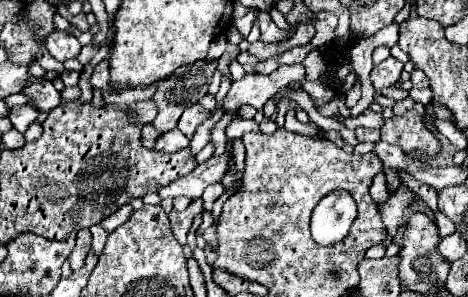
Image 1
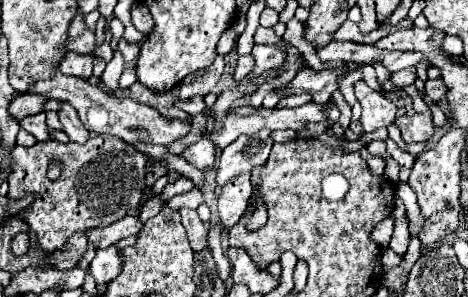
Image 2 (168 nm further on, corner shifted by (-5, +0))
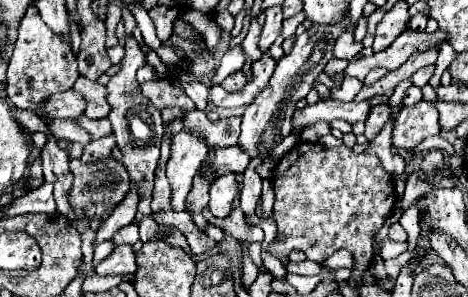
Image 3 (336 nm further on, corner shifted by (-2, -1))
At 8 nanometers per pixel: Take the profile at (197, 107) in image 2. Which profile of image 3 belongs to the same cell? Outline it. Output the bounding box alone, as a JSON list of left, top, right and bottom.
[141,81,195,109]

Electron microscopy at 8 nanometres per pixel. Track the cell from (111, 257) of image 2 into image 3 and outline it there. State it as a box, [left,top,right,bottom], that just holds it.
[95,245,137,275]

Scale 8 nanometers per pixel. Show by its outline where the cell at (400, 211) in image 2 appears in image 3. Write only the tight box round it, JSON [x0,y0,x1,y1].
[379,239,407,261]

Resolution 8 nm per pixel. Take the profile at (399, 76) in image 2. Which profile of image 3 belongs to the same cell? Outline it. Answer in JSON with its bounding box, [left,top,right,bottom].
[411,65,435,87]

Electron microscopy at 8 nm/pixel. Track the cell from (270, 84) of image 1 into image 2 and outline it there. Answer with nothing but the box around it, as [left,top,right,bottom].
[274,66,336,104]

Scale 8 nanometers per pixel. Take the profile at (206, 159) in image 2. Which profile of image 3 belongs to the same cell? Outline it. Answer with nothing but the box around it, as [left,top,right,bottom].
[199,145,251,181]

